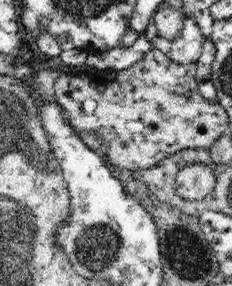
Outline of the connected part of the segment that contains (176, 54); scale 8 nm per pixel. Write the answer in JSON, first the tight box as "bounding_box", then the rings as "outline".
{"bounding_box":[150,16,204,64],"outline":[[[183,16],[183,23],[181,34],[174,41],[156,35],[150,42],[152,47],[164,52],[172,62],[189,64],[200,57],[204,35],[194,16]]]}

